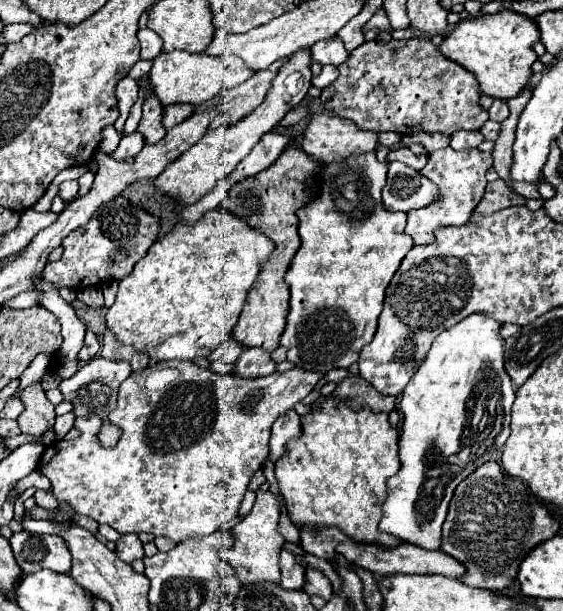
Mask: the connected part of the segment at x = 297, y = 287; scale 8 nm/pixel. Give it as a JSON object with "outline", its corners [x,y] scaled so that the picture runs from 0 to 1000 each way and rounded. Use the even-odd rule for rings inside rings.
{"outline":[[[647,250],[618,260],[611,270],[579,270],[575,280],[568,326],[526,349],[533,358],[529,381],[536,401],[508,447],[508,463],[515,470],[515,509],[504,545],[497,548],[497,565],[512,571],[512,591],[519,591],[526,601],[572,614],[597,601],[618,604],[636,591],[643,568],[664,552],[671,516],[679,512],[682,476],[710,437],[710,427],[735,401],[732,391],[718,381],[721,352],[686,345],[679,336],[675,313],[686,300],[689,267],[675,267],[664,250]],[[622,300],[632,306],[629,329],[611,322],[611,309]]]}

